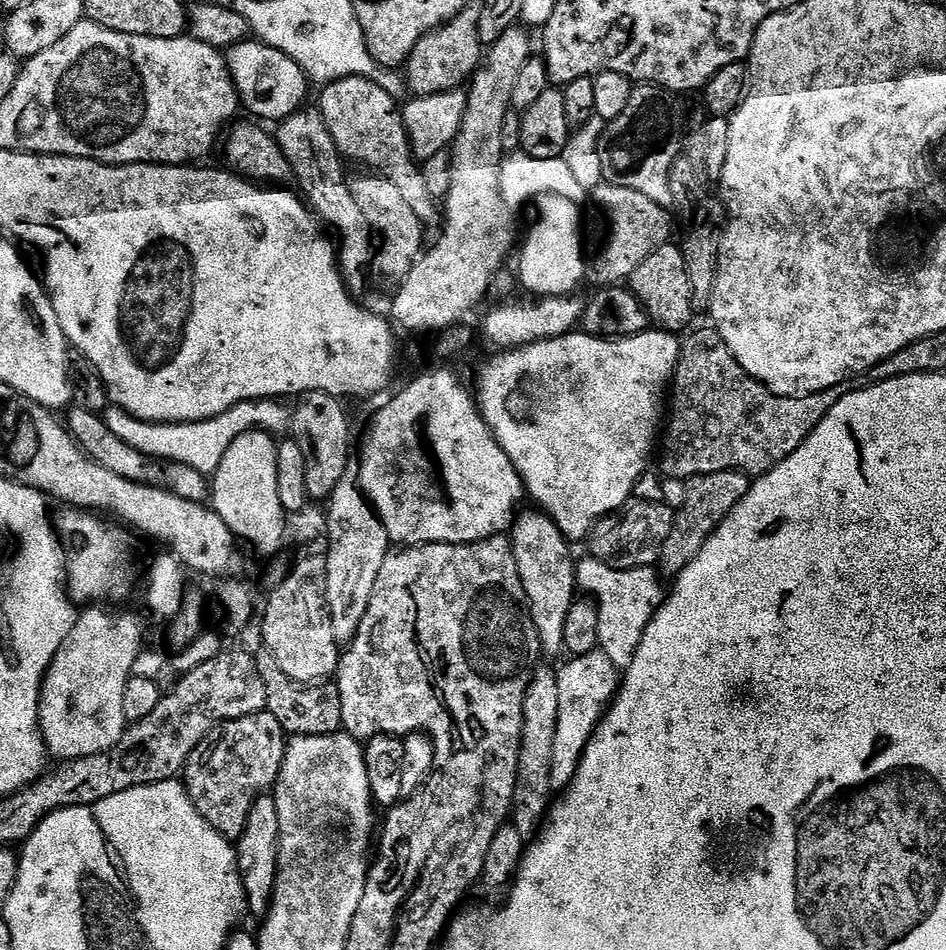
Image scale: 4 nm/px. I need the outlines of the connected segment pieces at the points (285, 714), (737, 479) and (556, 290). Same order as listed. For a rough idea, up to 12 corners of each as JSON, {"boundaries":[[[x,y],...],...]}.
{"boundaries":[[[256,656],[267,712],[289,737],[341,731],[335,683],[297,684]],[[739,470],[687,481],[658,561],[680,576],[742,502]],[[541,196],[518,248],[520,280],[536,298],[585,283],[580,207]]]}

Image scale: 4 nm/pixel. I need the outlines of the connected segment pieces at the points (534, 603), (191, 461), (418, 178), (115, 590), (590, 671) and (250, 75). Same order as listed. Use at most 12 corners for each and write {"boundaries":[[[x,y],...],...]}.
{"boundaries":[[[521,511],[512,557],[531,627],[563,651],[576,599],[571,547],[547,513]],[[279,399],[202,422],[155,424],[115,406],[106,426],[152,459],[214,474],[246,432],[287,433]],[[366,76],[323,85],[341,157],[394,182],[439,225],[397,97]],[[80,510],[54,520],[73,601],[132,592],[131,531]],[[602,651],[560,672],[553,791],[573,780],[620,676]],[[256,38],[227,49],[243,107],[261,121],[301,111],[310,81]]]}

